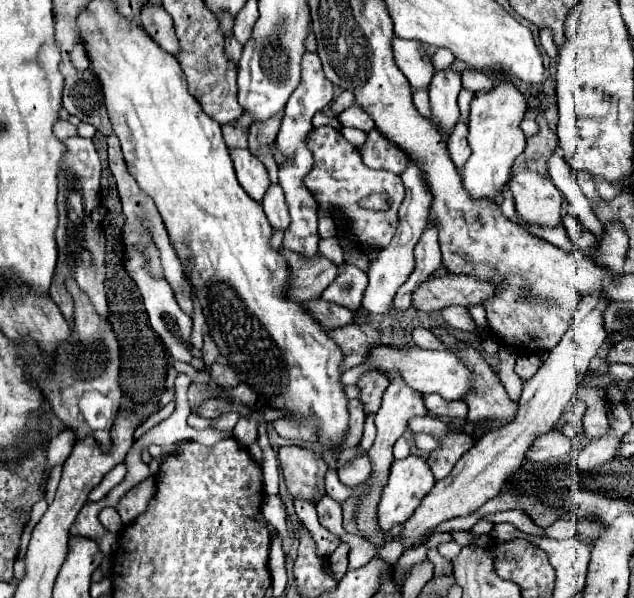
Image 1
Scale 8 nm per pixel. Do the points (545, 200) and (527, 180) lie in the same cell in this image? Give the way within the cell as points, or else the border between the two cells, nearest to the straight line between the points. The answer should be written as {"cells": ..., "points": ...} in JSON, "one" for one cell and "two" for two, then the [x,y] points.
{"cells":"one","points":[[535,206]]}

